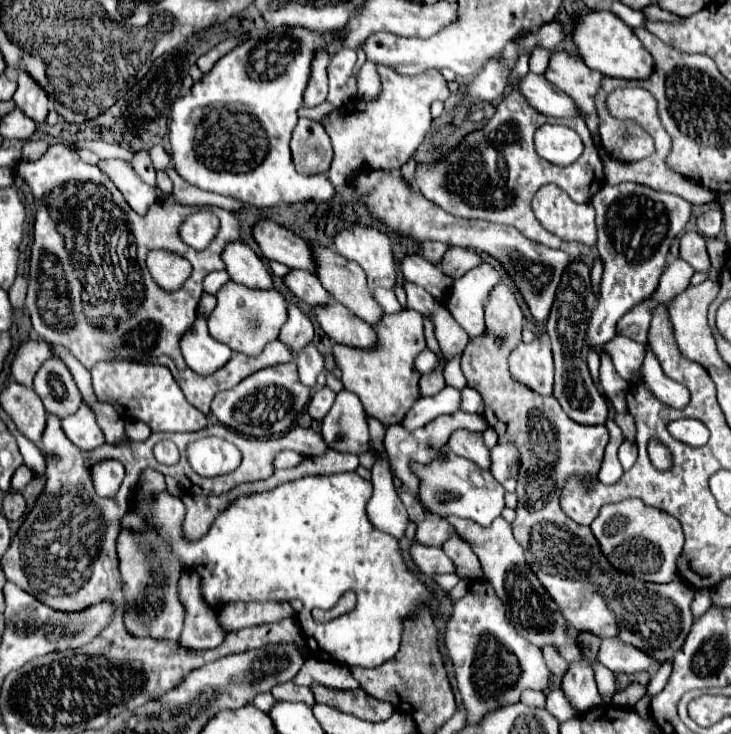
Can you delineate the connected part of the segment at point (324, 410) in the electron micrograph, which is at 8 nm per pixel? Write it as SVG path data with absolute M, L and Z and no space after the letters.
M319 389L311 397L311 401L307 405L307 413L311 415L313 421L321 421L329 413L333 401L335 401L335 393L331 389Z

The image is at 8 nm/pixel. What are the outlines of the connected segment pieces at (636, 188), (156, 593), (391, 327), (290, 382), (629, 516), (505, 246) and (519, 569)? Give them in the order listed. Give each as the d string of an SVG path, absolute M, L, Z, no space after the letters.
M631 181L619 185L605 183L591 203L597 211L597 251L603 261L603 279L599 305L589 323L587 343L599 349L617 335L617 319L621 319L625 311L631 311L631 307L637 307L641 299L649 299L649 295L657 291L671 241L689 221L691 203L677 195L661 193Z
M121 533L117 539L117 555L125 595L123 623L127 631L137 637L177 641L183 627L185 609L177 599L177 579L181 577L181 569L175 555L169 551L169 547L165 547L165 543L161 543L161 539L149 533Z
M403 309L395 315L383 315L381 323L375 323L373 329L377 333L375 347L359 349L335 343L333 357L343 373L341 381L345 389L349 389L361 399L367 415L377 417L387 427L393 423L401 423L403 415L419 399L419 373L413 367L413 359L425 349L423 315L413 309Z
M281 363L273 367L265 367L241 383L237 383L233 389L221 391L213 397L211 413L233 431L239 431L247 437L271 437L287 431L297 415L303 411L311 397L311 391L299 383L297 377L297 365L295 363Z
M625 499L621 503L605 505L599 517L591 523L591 531L599 539L603 555L617 571L649 583L669 583L675 579L675 563L683 549L683 531L675 517L647 507L641 499Z
M379 169L379 171L367 171L359 175L355 193L357 193L357 201L367 209L367 213L375 221L379 221L381 225L385 225L387 229L395 231L401 237L411 237L411 239L417 239L419 243L441 241L449 247L465 247L477 253L483 253L483 251L489 253L501 263L505 273L513 279L533 319L537 323L545 323L545 319L549 317L561 273L567 261L573 259L567 253L559 249L549 249L531 239L525 239L525 235L521 235L517 229L507 225L497 225L497 223L487 223L477 219L461 219L457 215L451 215L441 207L433 205L433 201L425 199L421 191L417 191L411 183L407 183L403 177L393 175L391 171Z
M449 517L447 521L457 529L459 537L465 539L471 545L473 553L479 557L485 579L493 585L497 597L505 603L509 621L517 627L517 631L537 647L557 645L561 655L569 663L583 659L577 643L573 643L573 637L565 635L567 621L563 619L559 607L545 593L541 583L535 579L533 571L527 567L525 557L523 557L523 549L519 547L519 543L515 541L515 537L511 533L511 525L503 517L497 517L489 527L481 527L471 519L459 519L459 517Z

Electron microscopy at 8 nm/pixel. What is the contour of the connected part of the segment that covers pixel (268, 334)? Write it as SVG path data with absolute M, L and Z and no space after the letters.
M227 281L217 293L217 307L209 315L209 333L217 341L229 345L235 353L257 357L267 343L279 337L287 319L287 301L277 289L249 289L235 281Z

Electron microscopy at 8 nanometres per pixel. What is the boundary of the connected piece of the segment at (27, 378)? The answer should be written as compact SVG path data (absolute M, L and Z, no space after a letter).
M27 341L19 347L13 363L11 375L19 385L33 387L33 377L43 361L47 361L53 353L53 347L47 341Z

